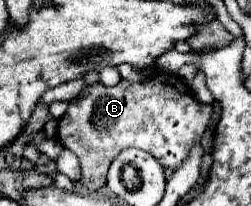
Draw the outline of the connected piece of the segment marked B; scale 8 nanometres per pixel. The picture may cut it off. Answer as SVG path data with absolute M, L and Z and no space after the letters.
M152 74L148 82L126 82L120 80L116 86L108 88L104 84L86 86L70 104L66 114L58 120L58 140L64 148L74 152L78 156L82 176L80 184L88 190L98 190L106 184L106 172L112 164L112 160L126 148L142 148L156 156L156 160L162 162L164 168L178 168L186 154L190 152L192 144L200 142L206 124L210 120L212 106L198 102L186 84L182 84L174 76L166 74Z

